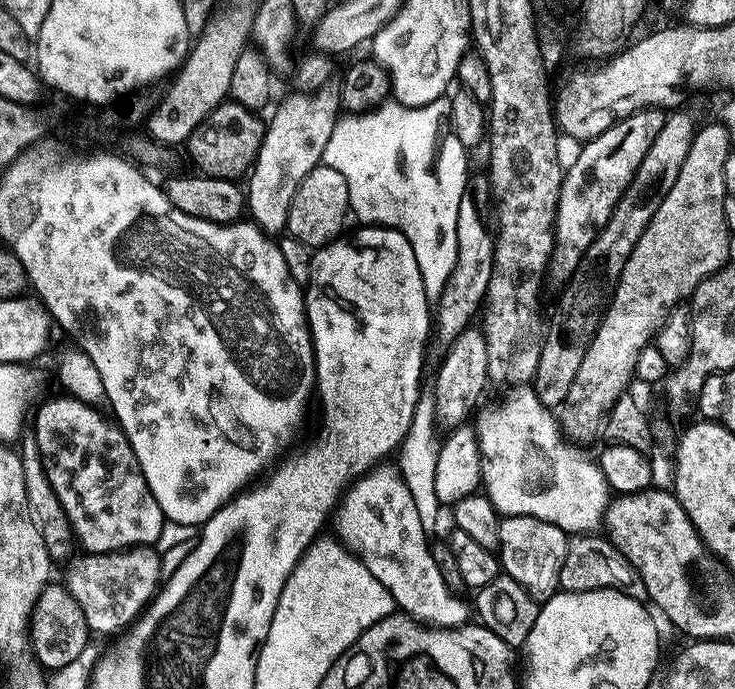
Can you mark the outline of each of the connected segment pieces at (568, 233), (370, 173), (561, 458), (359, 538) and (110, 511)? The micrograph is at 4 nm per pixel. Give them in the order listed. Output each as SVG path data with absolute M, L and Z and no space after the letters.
M649 107L621 116L605 132L598 134L598 138L587 141L581 147L584 149L577 154L576 161L567 165L556 207L556 230L550 261L551 275L556 275L560 282L571 277L594 238L606 222L610 222L610 214L614 206L618 206L618 198L622 198L638 166L642 166L642 158L646 158L650 142L658 138L665 115L665 109Z
M448 98L435 100L421 108L385 102L370 112L343 115L336 121L330 142L326 142L322 161L346 178L348 206L351 215L357 216L361 225L393 228L410 242L410 250L414 250L414 256L418 258L418 270L422 270L424 292L432 302L439 300L440 291L446 286L458 258L458 202L462 202L470 175L469 153L452 132L451 105Z
M535 387L515 389L511 396L501 408L481 407L480 417L474 420L476 437L480 443L482 488L492 507L503 517L533 516L542 522L556 524L569 534L595 533L605 523L610 503L610 489L599 463L593 457L591 460L580 449L583 447L566 439L559 419L554 415L553 409L547 408L541 402Z
M378 466L362 476L344 494L334 516L335 531L359 554L373 581L392 595L401 613L433 628L459 628L469 623L469 601L459 600L442 578L410 490L395 467L384 467L388 466Z
M59 394L53 400L48 400L36 412L34 425L37 434L38 450L40 457L44 463L44 469L48 475L48 487L54 490L54 494L59 499L61 506L64 507L64 514L68 518L69 525L74 533L75 539L78 541L85 553L93 552L119 552L121 550L129 550L137 546L155 545L158 534L162 534L162 526L164 525L164 515L158 506L158 502L154 498L154 494L150 494L150 486L146 486L146 478L142 474L142 470L138 466L138 458L134 458L134 450L130 446L130 442L126 438L126 434L120 429L120 425L113 422L107 415L103 416L99 411L99 407L87 404L81 400L75 400L67 394Z

